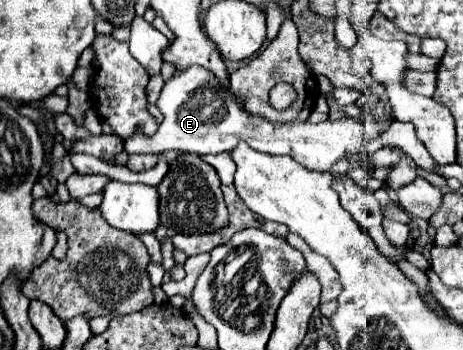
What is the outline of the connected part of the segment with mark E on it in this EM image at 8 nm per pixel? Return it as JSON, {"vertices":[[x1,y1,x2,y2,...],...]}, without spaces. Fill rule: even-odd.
{"vertices":[[186,67,184,71,174,71,174,75,164,83,156,107,162,111,164,121,152,137,132,135,124,141,124,151,134,155,164,151,186,151,196,155,216,155,222,151,232,151,240,141,248,143,252,149,270,155,290,155,300,165,312,171,328,171,338,159,346,155,358,155,368,141,382,135,380,125,374,119,338,119,324,123,268,123,262,115,252,115,242,109,228,93,224,93,222,83,216,85,216,75,204,67],[208,99,220,99,220,107,210,113]]}

